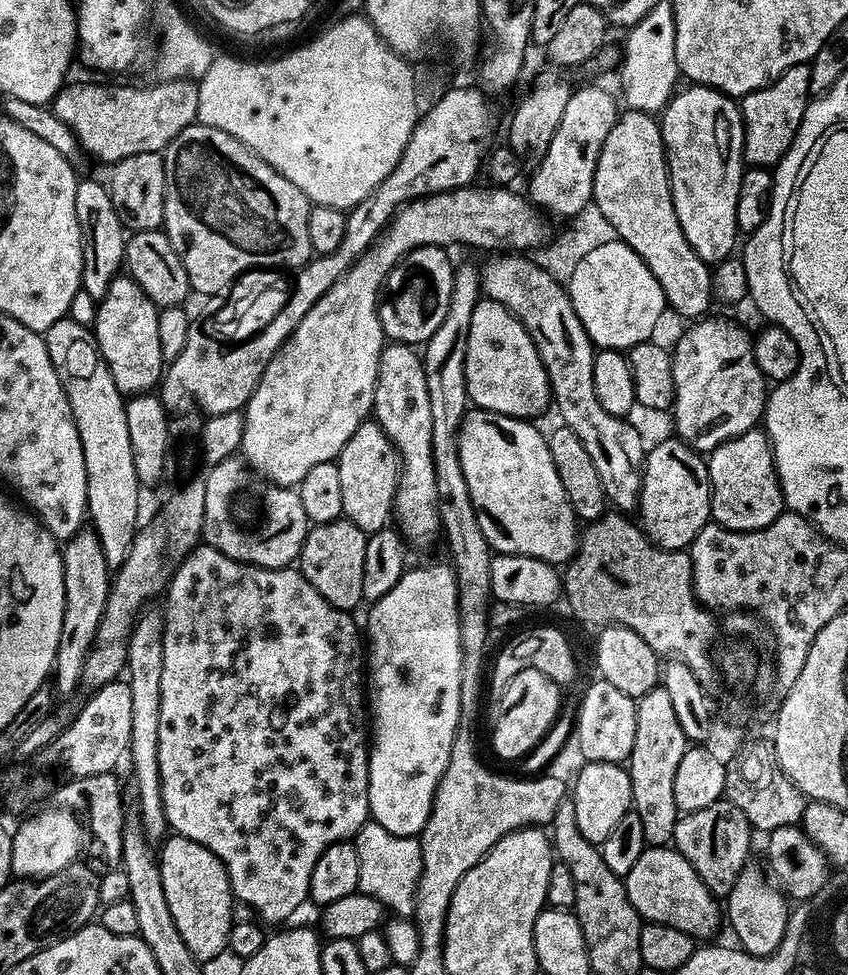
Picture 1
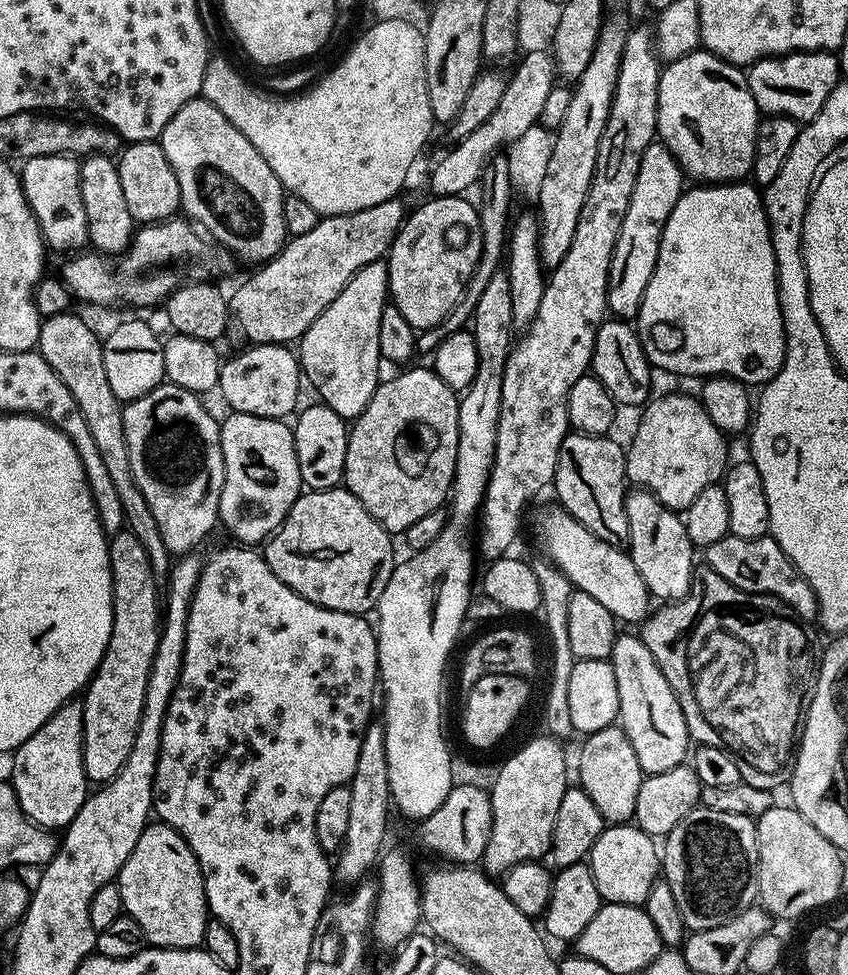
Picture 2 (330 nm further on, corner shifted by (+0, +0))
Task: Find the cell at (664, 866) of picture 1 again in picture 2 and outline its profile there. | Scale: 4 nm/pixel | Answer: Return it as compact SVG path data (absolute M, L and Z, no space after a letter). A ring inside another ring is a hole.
M632 822L605 827L598 842L594 842L586 863L594 874L594 886L598 886L601 901L610 904L643 906L662 872L657 841Z

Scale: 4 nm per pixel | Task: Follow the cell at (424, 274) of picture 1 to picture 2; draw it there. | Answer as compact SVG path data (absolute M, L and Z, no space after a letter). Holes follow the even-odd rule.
M432 196L417 210L409 215L396 235L396 241L388 249L388 290L391 303L417 330L432 328L448 319L452 307L464 297L470 278L474 274L480 255L484 252L484 239L480 229L480 214L475 203L464 196Z

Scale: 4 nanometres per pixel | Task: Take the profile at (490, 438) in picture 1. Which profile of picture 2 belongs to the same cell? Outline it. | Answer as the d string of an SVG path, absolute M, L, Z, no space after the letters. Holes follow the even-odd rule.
M559 506L540 512L532 520L532 536L540 543L543 555L566 578L570 578L573 589L590 594L590 598L598 598L606 610L616 617L617 621L633 626L648 619L650 593L646 582L642 582L642 574L638 574L638 566L634 566L631 556L622 548L610 546L610 542L602 542L586 526L582 526L572 515Z

